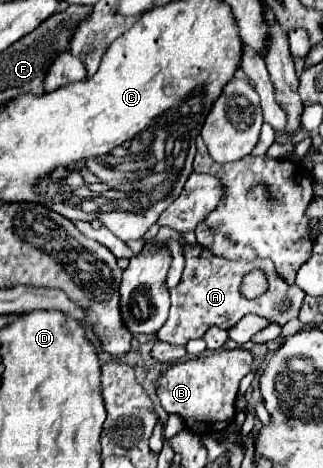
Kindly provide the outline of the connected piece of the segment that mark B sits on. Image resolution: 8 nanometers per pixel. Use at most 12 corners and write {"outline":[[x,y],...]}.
{"outline":[[248,350],[172,364],[156,394],[200,436],[234,420]]}

